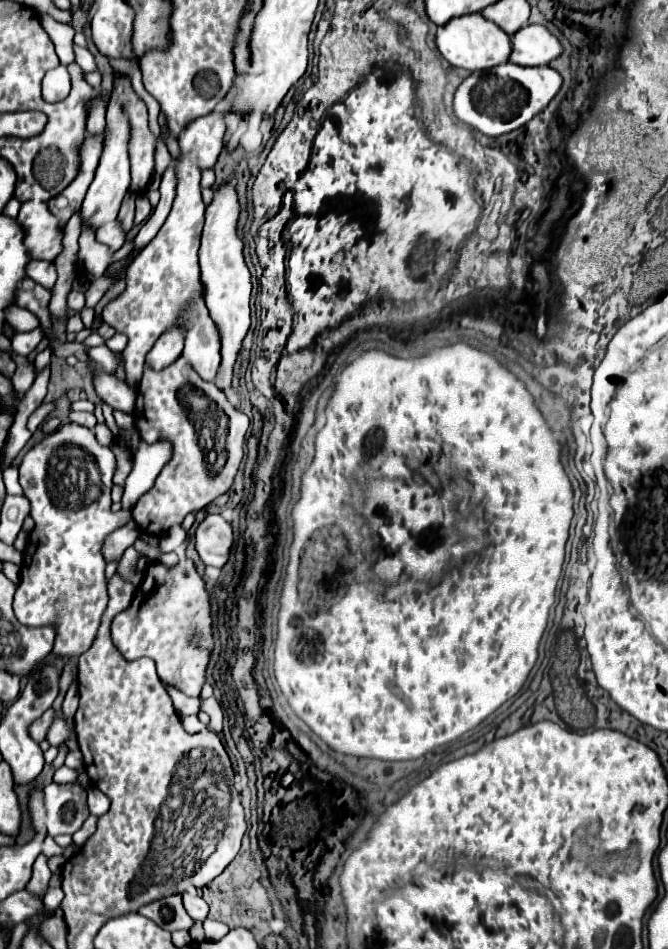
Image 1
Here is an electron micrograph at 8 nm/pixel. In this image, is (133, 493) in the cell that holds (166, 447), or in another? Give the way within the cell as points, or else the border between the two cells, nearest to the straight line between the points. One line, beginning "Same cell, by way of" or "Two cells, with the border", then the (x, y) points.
Same cell, by way of (148, 470)

